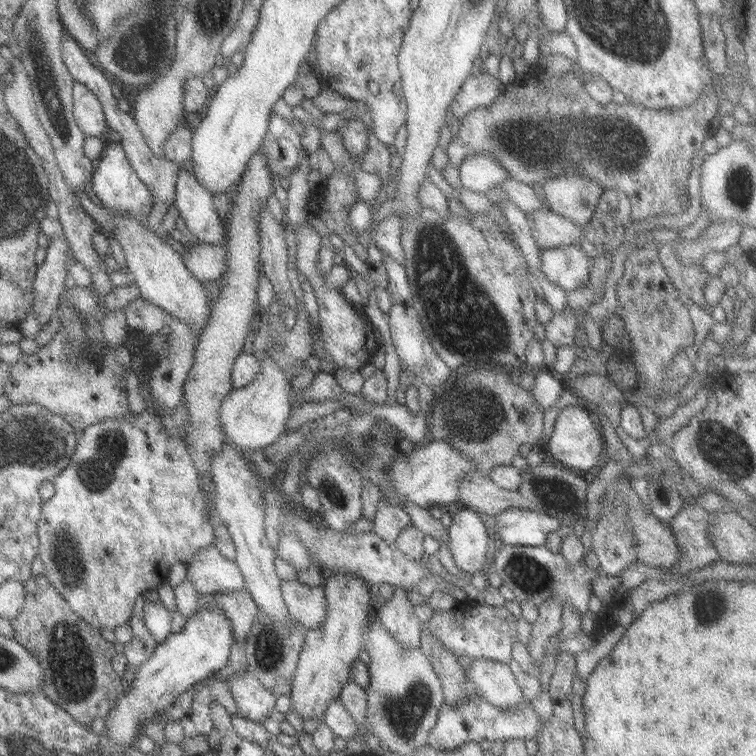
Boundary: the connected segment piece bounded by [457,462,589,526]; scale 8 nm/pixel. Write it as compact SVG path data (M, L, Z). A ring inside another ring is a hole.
M545 462L537 466L530 466L528 470L521 471L521 483L518 490L504 490L491 481L491 478L470 471L463 476L458 487L457 500L465 508L496 516L503 510L538 508L548 511L552 516L558 517L562 525L574 526L577 520L586 519L586 488L589 480L578 477L571 470Z

